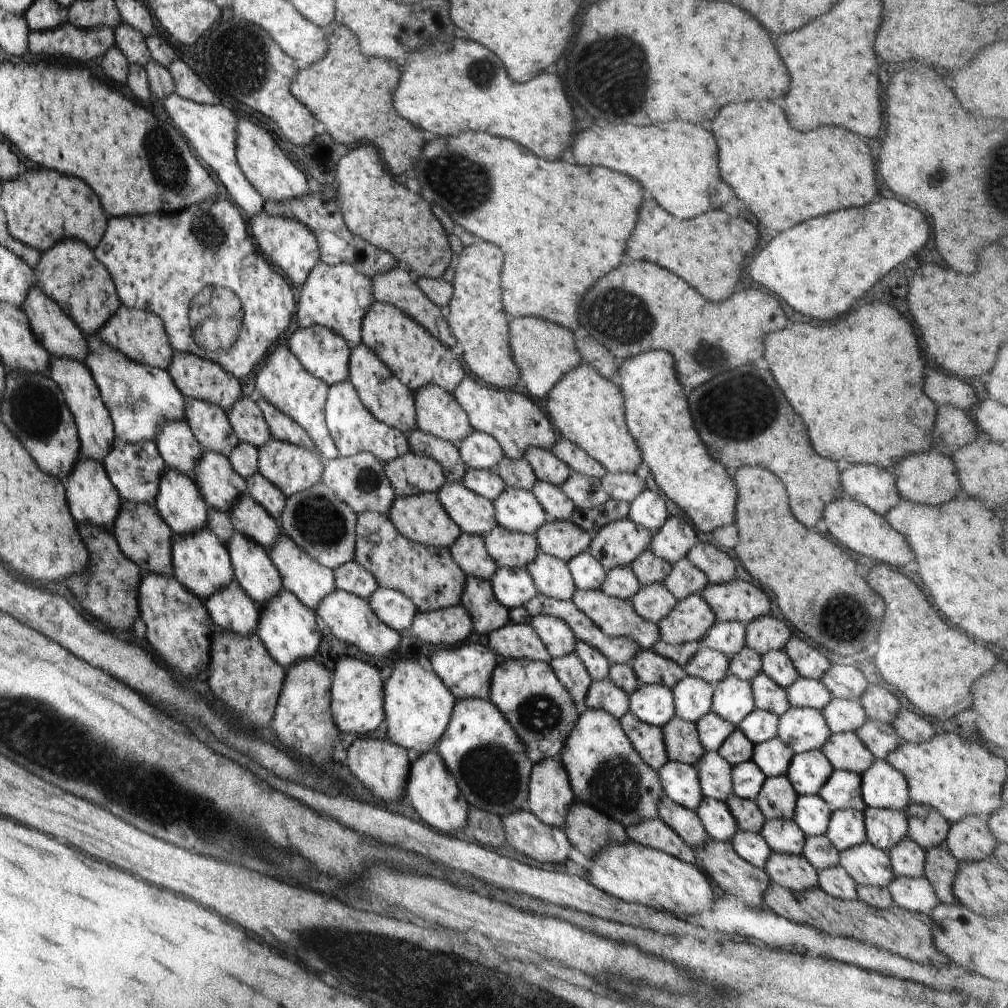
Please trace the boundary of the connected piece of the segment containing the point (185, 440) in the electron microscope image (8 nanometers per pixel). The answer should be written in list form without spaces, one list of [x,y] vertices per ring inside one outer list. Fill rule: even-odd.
[[[184,418],[167,422],[154,441],[165,464],[182,474],[190,475],[204,452]]]

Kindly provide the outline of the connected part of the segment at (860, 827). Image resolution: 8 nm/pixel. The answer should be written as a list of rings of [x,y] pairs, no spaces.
[[[854,809],[835,810],[830,815],[825,835],[840,851],[862,844],[867,840],[862,811]]]

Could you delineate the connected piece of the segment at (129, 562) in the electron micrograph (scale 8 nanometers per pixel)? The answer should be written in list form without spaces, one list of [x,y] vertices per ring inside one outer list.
[[[82,523],[82,536],[90,550],[90,580],[86,584],[84,598],[80,604],[88,614],[98,618],[102,624],[117,632],[128,631],[138,618],[138,586],[141,586],[140,568],[134,560],[126,558],[116,536],[109,529]]]

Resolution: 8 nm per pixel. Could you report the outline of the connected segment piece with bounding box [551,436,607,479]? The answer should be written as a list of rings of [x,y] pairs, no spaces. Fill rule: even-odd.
[[[566,438],[556,441],[551,451],[575,473],[601,479],[606,474],[606,469],[595,461],[580,445],[574,444]]]

